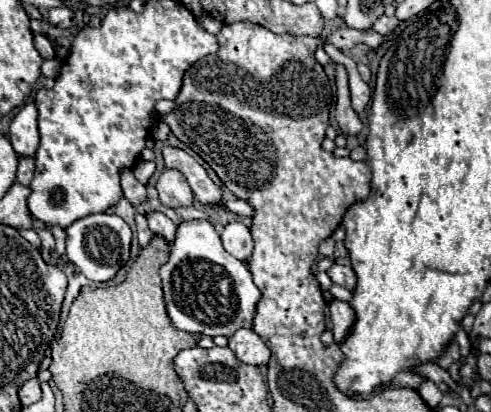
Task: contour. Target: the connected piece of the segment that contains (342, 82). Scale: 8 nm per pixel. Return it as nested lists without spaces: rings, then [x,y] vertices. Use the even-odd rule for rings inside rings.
[[[335,64],[335,78],[337,78],[337,106],[335,106],[335,118],[345,136],[349,134],[359,134],[361,130],[361,120],[355,114],[351,106],[351,96],[349,96],[349,76],[345,66]]]

